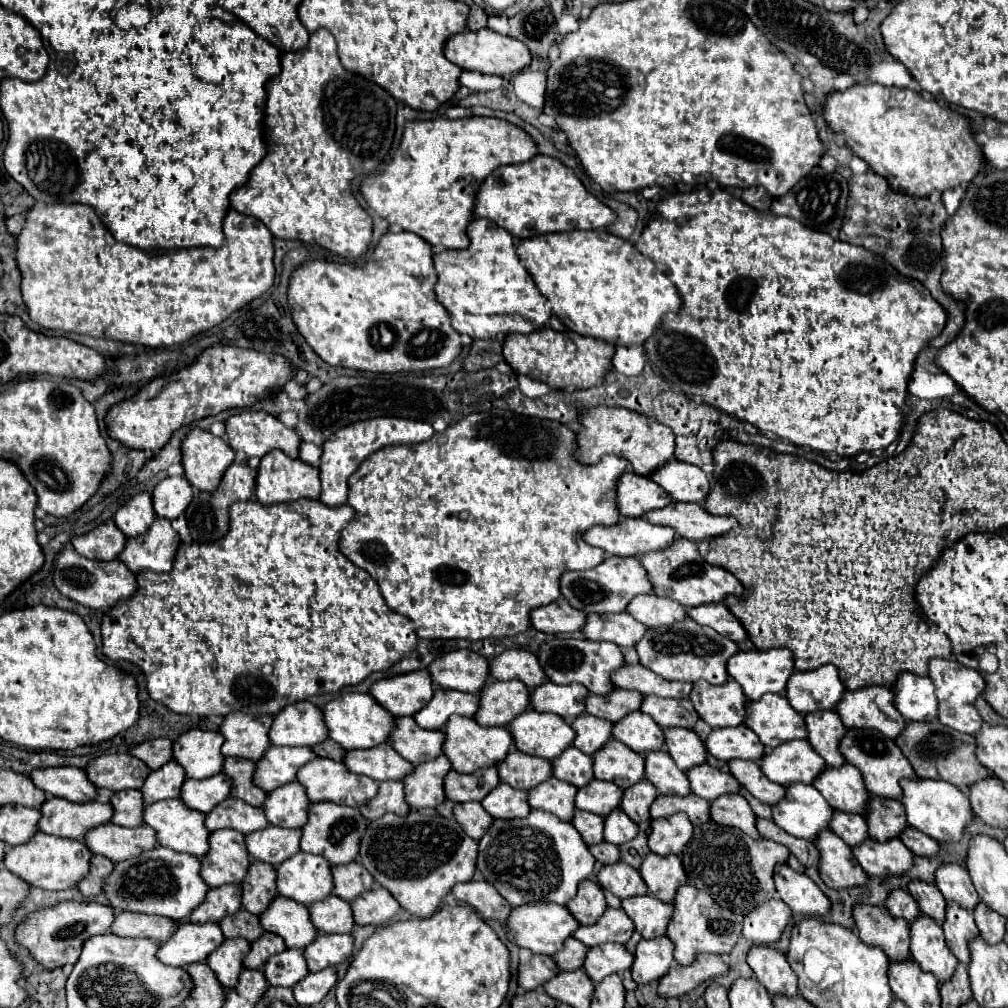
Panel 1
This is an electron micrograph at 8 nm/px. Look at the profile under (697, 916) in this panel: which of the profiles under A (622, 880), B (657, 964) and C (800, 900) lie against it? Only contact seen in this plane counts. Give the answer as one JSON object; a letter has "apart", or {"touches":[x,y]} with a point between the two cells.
{"A":"apart","B":{"touches":[674,947]},"C":"apart"}

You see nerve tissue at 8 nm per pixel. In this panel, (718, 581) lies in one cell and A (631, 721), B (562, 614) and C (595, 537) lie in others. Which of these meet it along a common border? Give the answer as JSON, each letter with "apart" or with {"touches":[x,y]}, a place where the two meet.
{"A":"apart","B":"apart","C":{"touches":[660,550]}}

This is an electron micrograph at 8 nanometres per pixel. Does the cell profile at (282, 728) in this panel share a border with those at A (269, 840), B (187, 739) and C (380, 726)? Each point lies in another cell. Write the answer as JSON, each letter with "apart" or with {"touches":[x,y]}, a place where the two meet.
{"A":"apart","B":"apart","C":{"touches":[324,721]}}

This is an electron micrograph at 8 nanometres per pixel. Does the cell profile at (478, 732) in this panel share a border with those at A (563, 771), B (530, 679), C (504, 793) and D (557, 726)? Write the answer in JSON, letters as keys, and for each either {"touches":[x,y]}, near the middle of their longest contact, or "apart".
{"A":"apart","B":"apart","C":"apart","D":{"touches":[511,736]}}

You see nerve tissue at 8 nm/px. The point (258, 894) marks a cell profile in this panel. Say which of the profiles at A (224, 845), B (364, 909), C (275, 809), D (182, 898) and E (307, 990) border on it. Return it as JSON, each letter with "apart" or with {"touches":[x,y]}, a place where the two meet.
{"A":{"touches":[247,872]},"B":"apart","C":"apart","D":"apart","E":"apart"}

